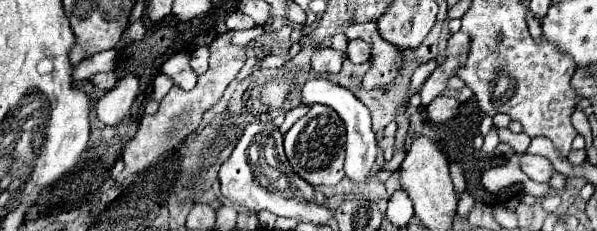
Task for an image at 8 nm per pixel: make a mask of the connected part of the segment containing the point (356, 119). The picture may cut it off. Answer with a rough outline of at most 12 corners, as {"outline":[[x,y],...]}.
{"outline":[[309,79],[307,105],[329,105],[347,127],[345,173],[365,181],[377,141],[369,109],[331,79]]}

